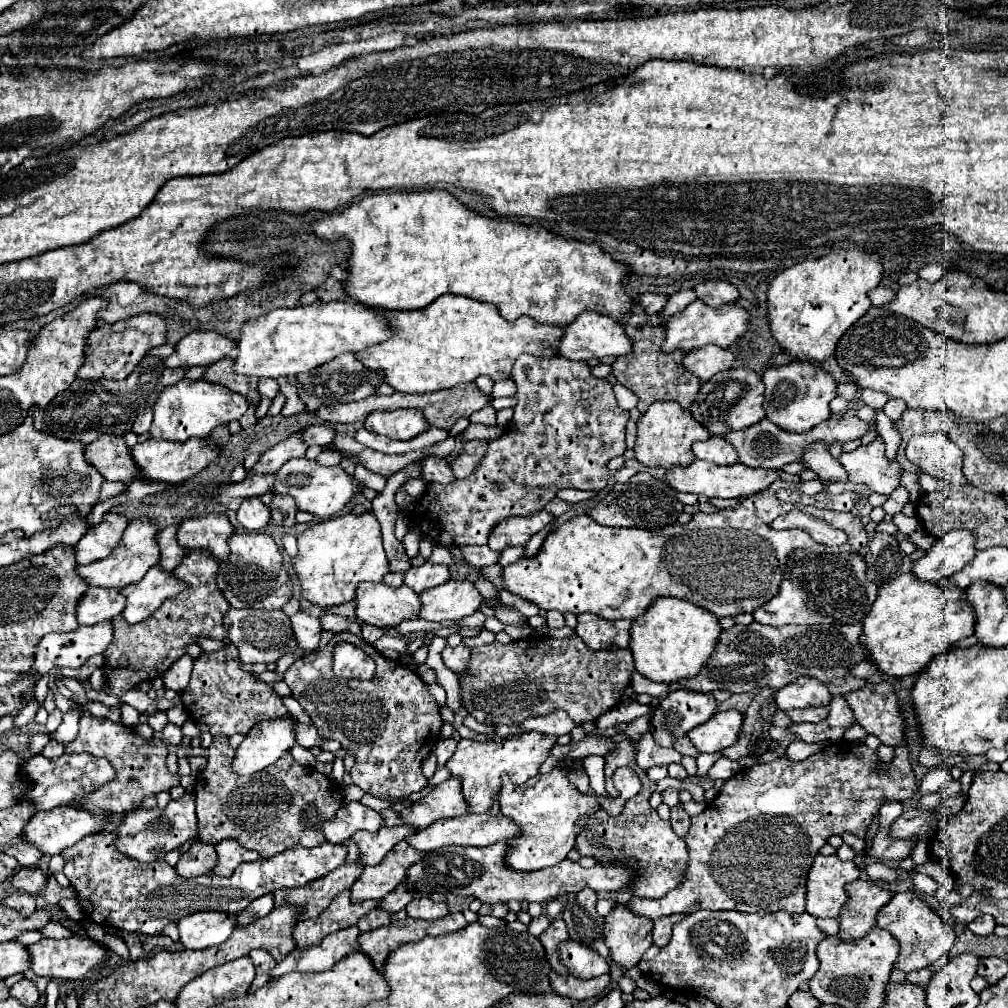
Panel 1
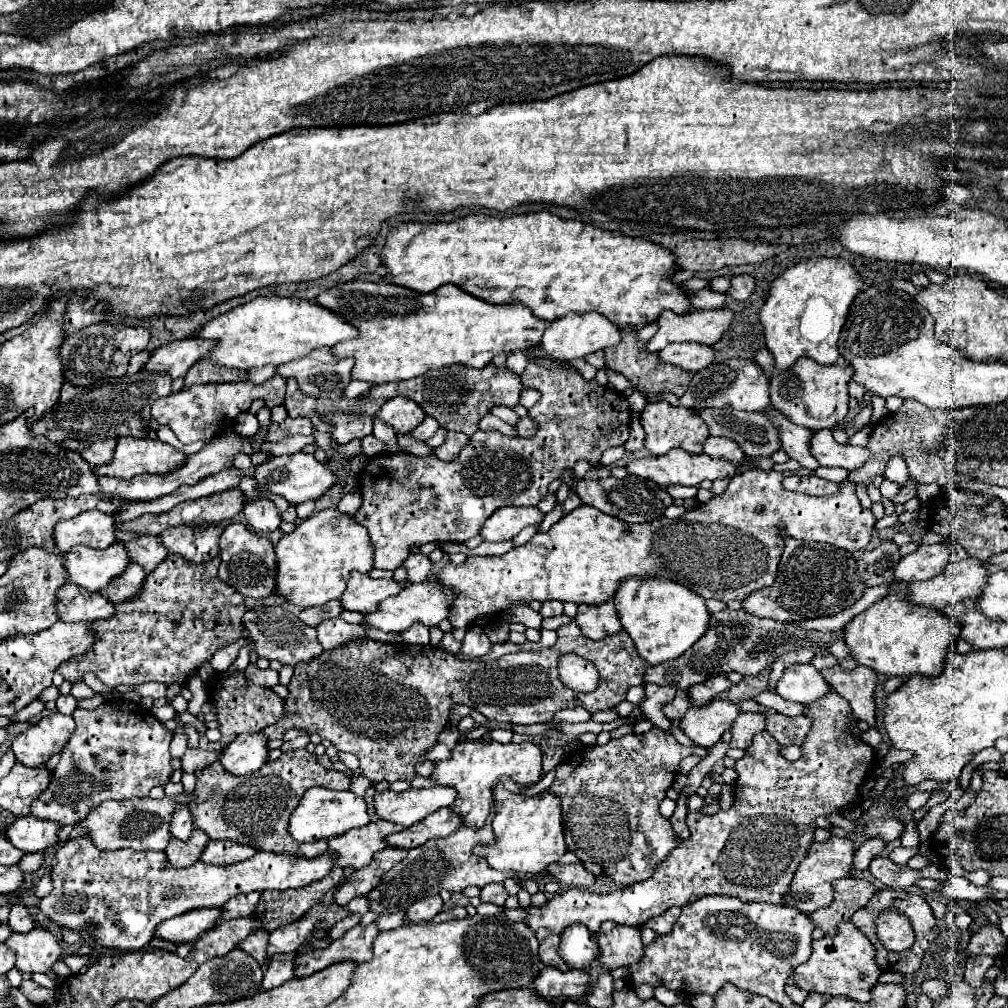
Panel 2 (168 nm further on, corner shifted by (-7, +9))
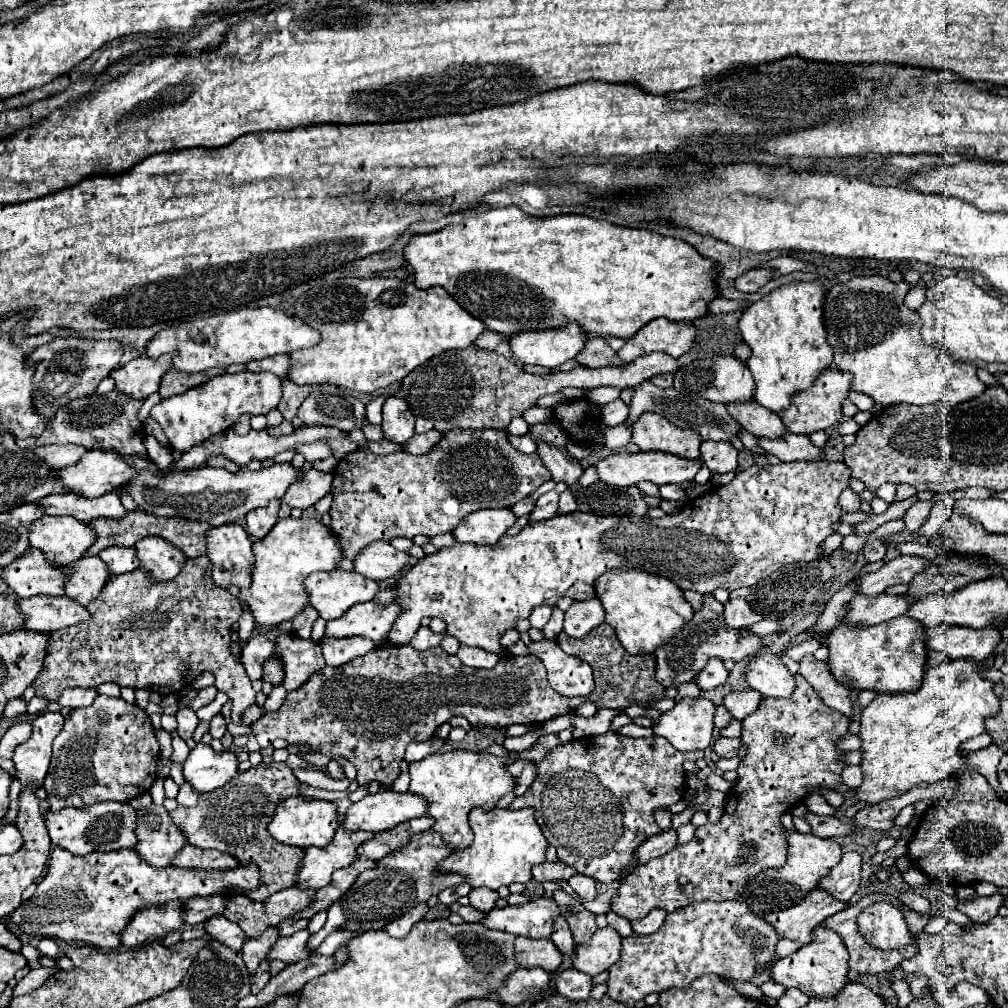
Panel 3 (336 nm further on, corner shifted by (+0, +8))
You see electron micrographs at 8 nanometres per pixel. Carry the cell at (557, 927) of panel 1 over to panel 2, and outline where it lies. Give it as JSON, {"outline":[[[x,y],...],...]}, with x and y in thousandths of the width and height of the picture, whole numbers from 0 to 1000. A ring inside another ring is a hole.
{"outline":[[[541,921],[533,923],[533,933],[535,933],[535,950],[539,952],[541,958],[551,958],[553,962],[564,962],[563,956],[557,952],[557,948],[553,946],[555,940],[555,929],[549,925],[543,925]]]}

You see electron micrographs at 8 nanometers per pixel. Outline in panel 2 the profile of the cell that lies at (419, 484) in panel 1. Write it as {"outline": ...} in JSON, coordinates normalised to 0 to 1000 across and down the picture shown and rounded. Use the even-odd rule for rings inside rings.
{"outline":[[[372,415],[372,423],[370,423],[370,431],[372,435],[380,437],[382,442],[384,442],[384,448],[400,448],[396,442],[394,442],[394,431],[388,423],[384,423],[382,419],[378,419],[376,415]]]}

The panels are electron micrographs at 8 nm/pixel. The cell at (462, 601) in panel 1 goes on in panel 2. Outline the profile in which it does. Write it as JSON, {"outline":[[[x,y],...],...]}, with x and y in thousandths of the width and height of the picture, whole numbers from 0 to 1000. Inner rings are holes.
{"outline":[[[434,577],[404,579],[396,589],[380,595],[380,599],[376,599],[372,607],[364,607],[360,621],[374,623],[380,627],[402,627],[410,617],[420,617],[422,621],[428,623],[443,613],[447,597],[449,597],[449,589],[443,587],[443,583],[438,583]]]}

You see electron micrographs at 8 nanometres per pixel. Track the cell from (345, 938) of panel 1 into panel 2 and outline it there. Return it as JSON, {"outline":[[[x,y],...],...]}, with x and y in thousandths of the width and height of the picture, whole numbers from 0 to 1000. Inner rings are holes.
{"outline":[[[271,952],[271,954],[267,956],[267,960],[263,962],[261,982],[275,980],[275,978],[279,978],[281,974],[289,972],[289,970],[291,970],[291,960],[293,960],[293,954],[275,954],[275,952]]]}

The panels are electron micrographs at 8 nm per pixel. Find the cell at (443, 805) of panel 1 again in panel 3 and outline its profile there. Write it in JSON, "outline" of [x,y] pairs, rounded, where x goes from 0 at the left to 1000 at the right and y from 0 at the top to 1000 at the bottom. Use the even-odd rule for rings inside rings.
{"outline":[[[375,785],[363,789],[359,795],[349,797],[341,811],[343,822],[361,822],[369,826],[385,824],[395,816],[421,809],[425,795],[413,787]]]}

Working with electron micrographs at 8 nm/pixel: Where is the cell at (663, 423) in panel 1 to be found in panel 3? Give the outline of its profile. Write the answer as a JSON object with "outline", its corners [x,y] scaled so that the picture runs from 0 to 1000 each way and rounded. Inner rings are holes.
{"outline":[[[643,408],[629,420],[627,438],[635,447],[661,447],[681,455],[692,455],[696,434],[687,426],[675,426],[661,414]]]}

